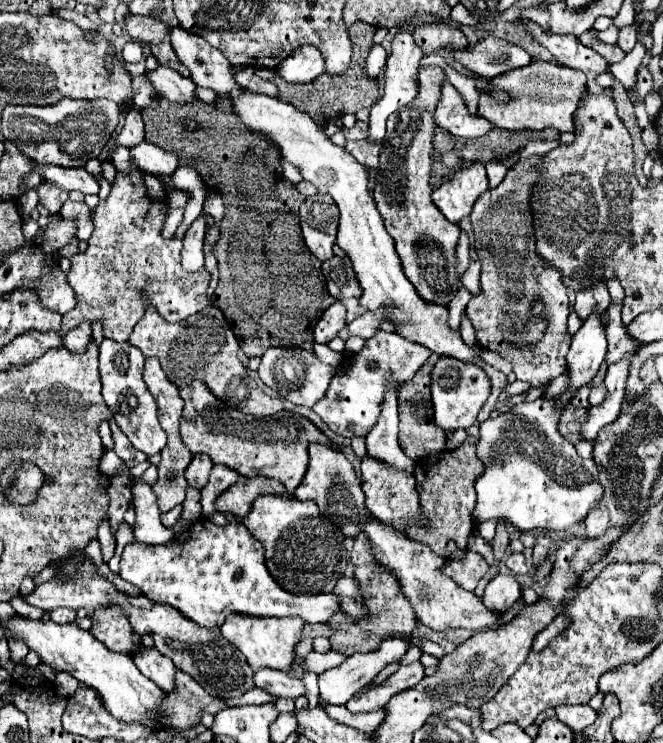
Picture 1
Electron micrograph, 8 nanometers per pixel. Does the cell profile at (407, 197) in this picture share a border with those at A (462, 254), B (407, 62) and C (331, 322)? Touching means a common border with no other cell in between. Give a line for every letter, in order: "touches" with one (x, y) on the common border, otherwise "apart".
A: touches (454, 254)
B: touches (412, 100)
C: apart

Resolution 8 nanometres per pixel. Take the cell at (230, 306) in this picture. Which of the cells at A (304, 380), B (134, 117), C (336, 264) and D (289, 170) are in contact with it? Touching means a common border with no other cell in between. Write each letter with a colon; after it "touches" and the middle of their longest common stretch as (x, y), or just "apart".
A: touches (286, 346)
B: touches (143, 124)
C: touches (325, 283)
D: touches (282, 175)

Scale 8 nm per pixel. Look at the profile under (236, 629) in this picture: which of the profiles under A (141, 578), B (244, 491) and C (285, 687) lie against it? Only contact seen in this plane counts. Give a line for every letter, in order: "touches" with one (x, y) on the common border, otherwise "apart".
A: touches (264, 616)
B: apart
C: touches (270, 667)

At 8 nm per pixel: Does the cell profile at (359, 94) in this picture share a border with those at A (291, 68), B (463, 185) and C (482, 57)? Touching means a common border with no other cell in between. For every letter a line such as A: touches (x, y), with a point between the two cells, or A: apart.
A: touches (297, 83)
B: apart
C: apart

